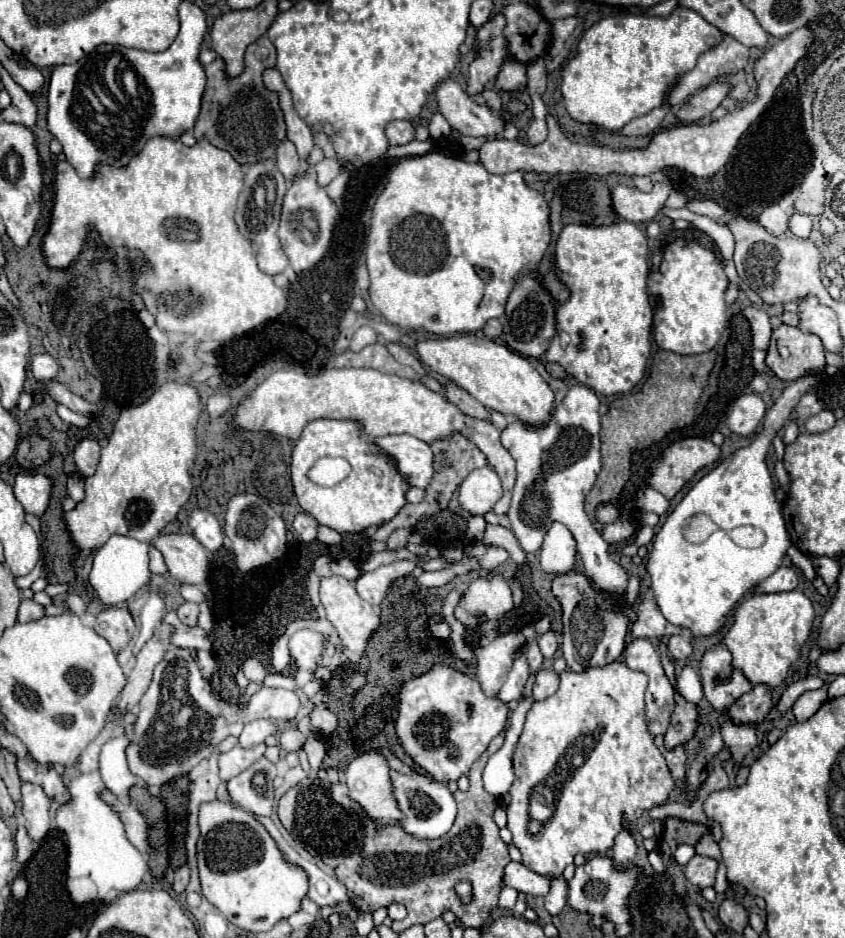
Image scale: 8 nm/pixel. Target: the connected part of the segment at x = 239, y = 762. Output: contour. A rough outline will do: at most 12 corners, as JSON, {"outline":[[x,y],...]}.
{"outline":[[235,745],[219,757],[221,779],[237,777],[265,753],[265,745]]}

